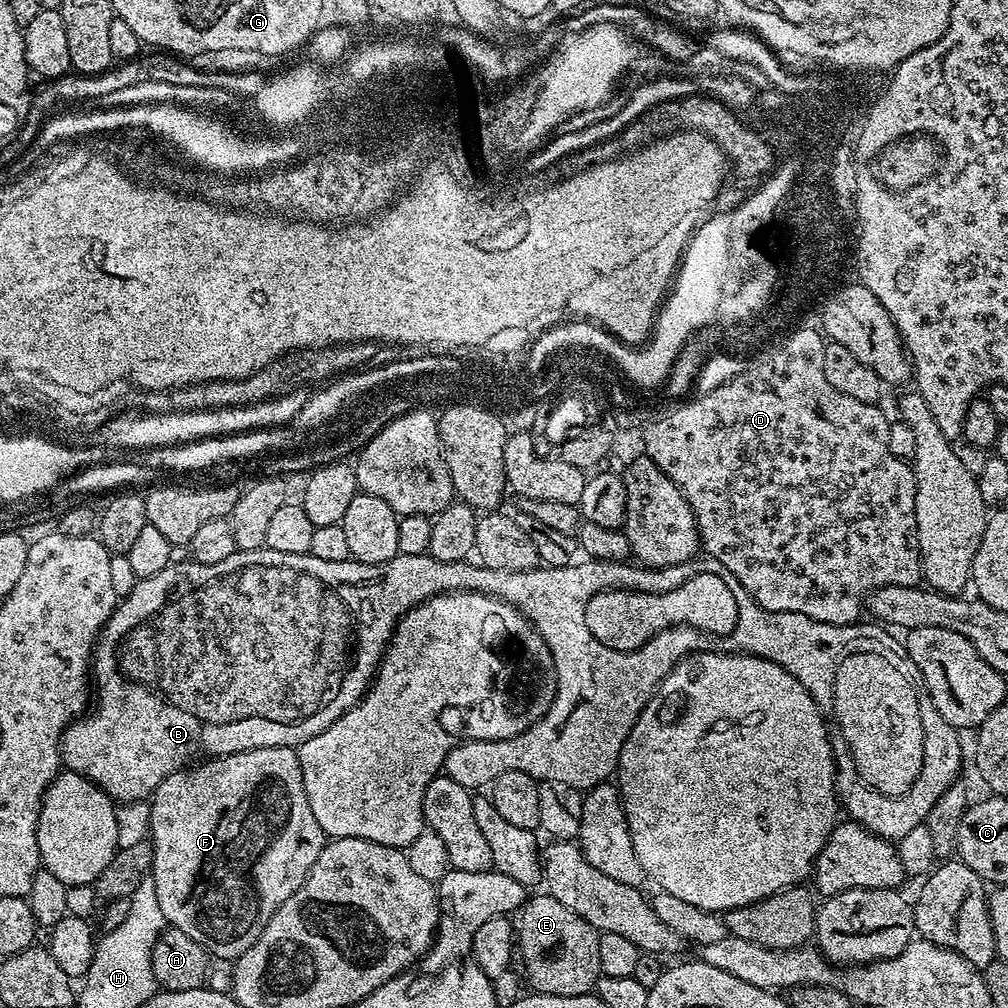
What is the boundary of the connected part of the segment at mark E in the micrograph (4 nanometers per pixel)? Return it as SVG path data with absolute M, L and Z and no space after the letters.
M547 894L529 895L522 907L514 913L514 940L518 945L518 960L524 963L523 975L533 993L545 996L587 996L595 989L596 979L602 975L598 962L598 942L600 933L578 918L574 910L566 910L558 898Z

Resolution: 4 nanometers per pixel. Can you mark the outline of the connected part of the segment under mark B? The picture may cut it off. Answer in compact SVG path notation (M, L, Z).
M262 547L249 552L237 551L230 554L230 558L222 558L222 562L213 564L197 564L187 562L182 564L169 564L168 567L158 570L158 574L137 579L136 585L130 590L128 596L123 597L116 605L116 611L104 624L108 636L100 636L96 641L94 655L100 660L100 673L94 677L94 707L87 714L81 715L72 721L64 730L64 737L60 739L60 758L63 767L69 772L80 772L90 782L97 784L104 793L112 797L113 801L125 802L143 800L151 797L153 790L158 787L171 772L185 767L195 756L199 758L215 758L229 756L235 752L245 752L255 748L296 748L305 744L310 738L322 734L342 714L346 714L359 702L364 693L368 691L375 675L380 667L380 659L384 657L384 650L388 647L388 641L396 630L396 624L410 609L426 602L432 596L438 596L441 592L485 592L488 596L497 596L507 604L512 604L524 615L538 630L538 634L544 639L544 645L552 655L552 669L556 672L556 691L552 696L552 704L548 712L538 722L534 722L524 732L514 738L505 740L466 740L448 751L444 759L443 775L454 778L458 786L466 786L469 790L480 790L483 786L491 785L502 774L510 770L522 770L530 774L536 781L549 780L550 782L566 782L566 786L574 786L581 790L594 788L598 784L605 783L608 776L617 771L620 762L620 751L630 734L630 730L639 720L646 702L652 697L653 692L663 680L666 674L680 660L685 660L696 651L700 640L704 636L696 636L696 632L688 632L688 628L679 628L676 632L668 632L668 636L660 636L660 640L652 640L640 656L616 656L616 646L607 644L603 639L592 640L588 636L588 628L584 628L585 603L592 592L600 592L613 588L615 585L625 584L631 588L641 590L671 590L684 588L684 583L690 577L691 571L702 572L708 569L710 572L718 572L725 575L725 570L718 561L711 558L693 558L686 564L678 566L666 566L665 568L646 568L637 566L632 562L618 560L593 560L581 559L566 566L550 568L537 566L530 570L515 572L514 570L490 570L479 562L438 562L438 558L427 554L396 555L381 564L363 564L351 558L342 562L326 562L322 558L309 556L307 552L302 554L282 554L282 550L274 550L270 547Z

